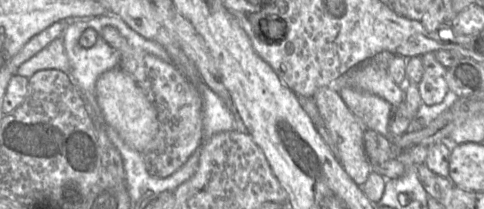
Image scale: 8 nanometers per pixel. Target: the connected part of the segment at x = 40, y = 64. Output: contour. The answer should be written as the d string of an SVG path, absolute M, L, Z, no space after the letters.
M62 36L53 40L32 58L22 63L16 74L29 79L35 73L48 69L60 70L70 76L70 63Z

